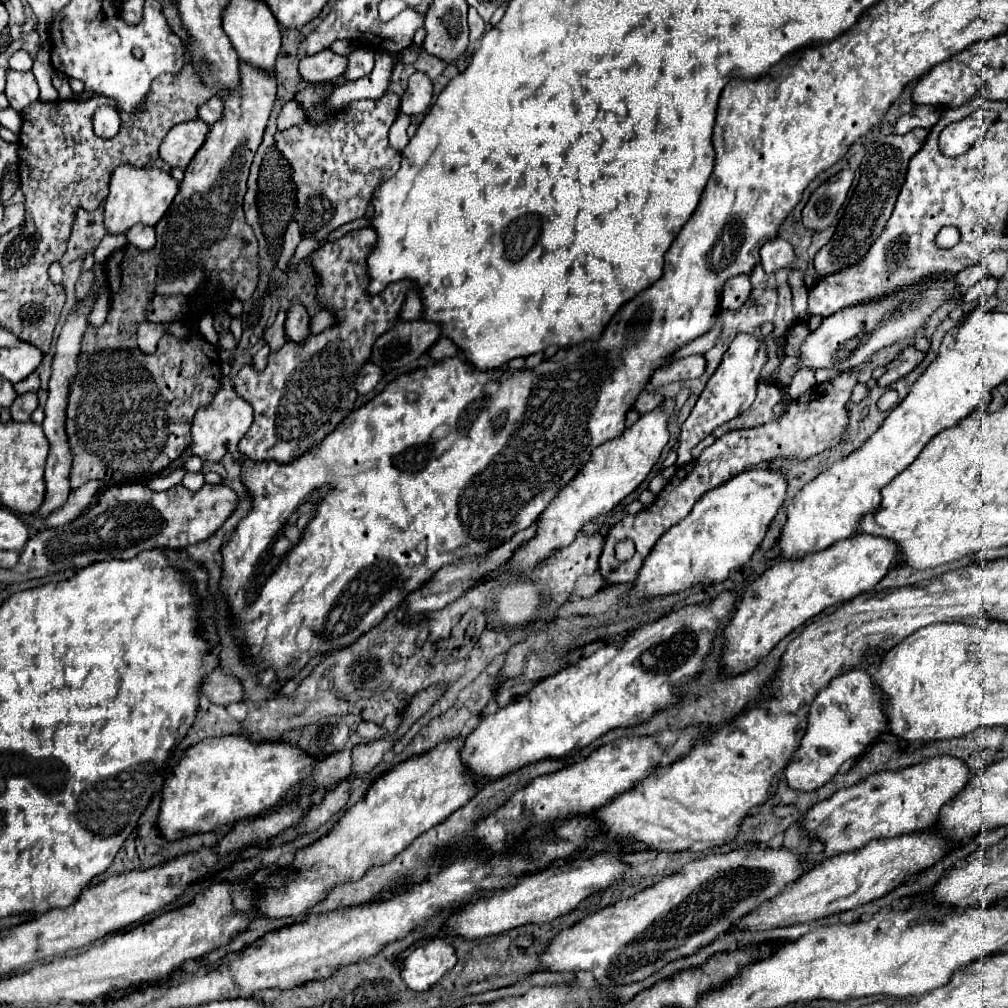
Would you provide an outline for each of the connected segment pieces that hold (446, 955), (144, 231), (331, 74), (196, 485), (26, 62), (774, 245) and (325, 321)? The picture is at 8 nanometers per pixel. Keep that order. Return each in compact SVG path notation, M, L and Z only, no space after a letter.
M431 938L419 944L407 958L401 972L405 984L415 990L429 990L445 972L457 964L455 948L443 938Z
M137 224L135 228L131 228L131 232L127 232L127 240L129 240L129 244L133 244L139 250L147 252L155 246L155 228Z
M323 50L323 52L317 52L315 56L307 56L299 64L299 72L303 80L313 84L341 78L345 70L347 70L347 56L335 54L331 50Z
M187 472L183 480L187 480L187 488L193 490L193 492L195 492L195 490L201 490L203 484L205 484L203 472Z
M19 50L11 56L9 60L9 68L11 70L31 70L33 68L33 58L25 52L25 50Z
M775 238L761 248L761 266L767 274L795 268L795 250L783 238Z
M325 310L317 312L313 318L311 318L311 326L309 326L309 334L319 334L323 332L329 324L333 324L333 316Z

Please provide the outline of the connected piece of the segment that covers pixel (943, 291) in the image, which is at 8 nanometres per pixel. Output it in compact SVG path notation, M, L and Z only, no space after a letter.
M933 274L927 280L905 286L893 294L885 294L885 296L867 300L863 304L847 306L823 318L823 324L807 336L807 340L801 346L799 368L801 366L809 366L813 370L833 368L833 370L845 372L863 364L867 358L871 358L885 346L899 344L899 342L909 342L921 352L927 352L929 338L925 336L925 326L929 318L939 308L957 300L961 300L961 292L959 292L959 284L955 276Z

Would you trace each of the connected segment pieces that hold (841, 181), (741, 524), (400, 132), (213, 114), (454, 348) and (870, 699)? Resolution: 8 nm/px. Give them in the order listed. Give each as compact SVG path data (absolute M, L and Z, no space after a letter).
M843 170L837 176L833 176L829 182L819 186L807 206L803 208L803 224L815 232L829 228L837 220L837 212L843 206L847 192L853 182L853 172Z
M749 468L735 478L727 480L727 484L721 484L719 488L709 490L689 512L687 518L683 518L679 524L675 524L671 530L665 532L663 538L657 540L655 548L643 562L643 568L635 580L635 588L631 594L635 596L665 596L681 592L693 584L705 584L705 582L721 582L727 580L733 570L739 570L743 564L749 562L751 554L759 548L771 520L775 518L777 510L783 506L787 498L787 472L777 468Z
M399 112L397 120L393 122L393 126L389 130L389 144L397 152L401 152L407 146L407 142L409 142L409 138L407 138L407 126L409 126L409 116Z
M213 96L203 108L199 108L199 118L207 124L215 124L223 118L223 100L219 96Z
M441 336L435 344L433 344L433 350L429 350L429 354L435 358L435 360L443 360L443 358L451 358L451 356L459 356L459 346L447 338L447 336Z
M863 668L849 670L829 682L813 700L807 716L807 730L793 752L793 758L783 768L783 778L789 788L813 792L829 782L849 758L861 756L887 728L885 698L875 690L871 674Z

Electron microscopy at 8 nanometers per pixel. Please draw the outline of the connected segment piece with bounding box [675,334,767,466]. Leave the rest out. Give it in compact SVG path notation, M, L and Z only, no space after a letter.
M739 334L729 350L723 356L723 362L715 370L715 374L709 378L705 390L701 392L695 408L691 410L689 418L683 422L679 437L679 450L677 450L677 462L675 466L691 462L691 448L694 448L701 440L711 435L712 432L721 424L729 422L731 418L739 416L745 412L753 400L755 400L755 388L759 382L759 374L763 366L767 364L767 346L765 342L757 340L755 336L749 334Z

